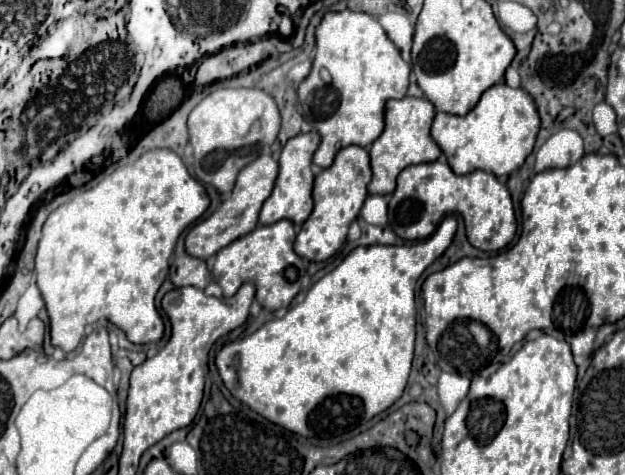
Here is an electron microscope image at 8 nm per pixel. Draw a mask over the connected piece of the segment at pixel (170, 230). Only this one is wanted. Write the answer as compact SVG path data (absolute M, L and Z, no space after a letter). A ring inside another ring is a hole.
M158 148L142 154L136 162L118 168L94 188L80 192L50 212L38 242L36 284L50 314L52 346L60 346L64 352L76 350L86 326L100 318L106 318L124 330L134 344L158 342L164 334L164 324L156 310L154 296L168 274L170 256L178 236L206 212L208 204L210 198L204 186L188 174L182 158L174 150Z

